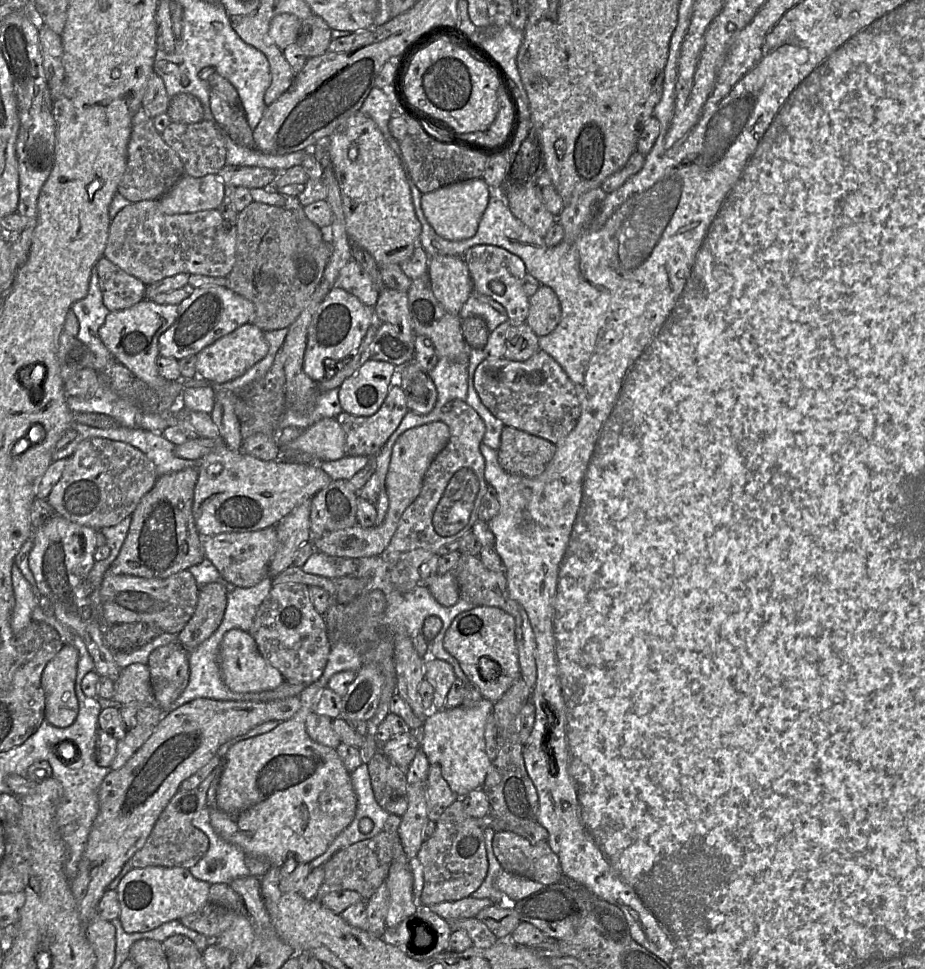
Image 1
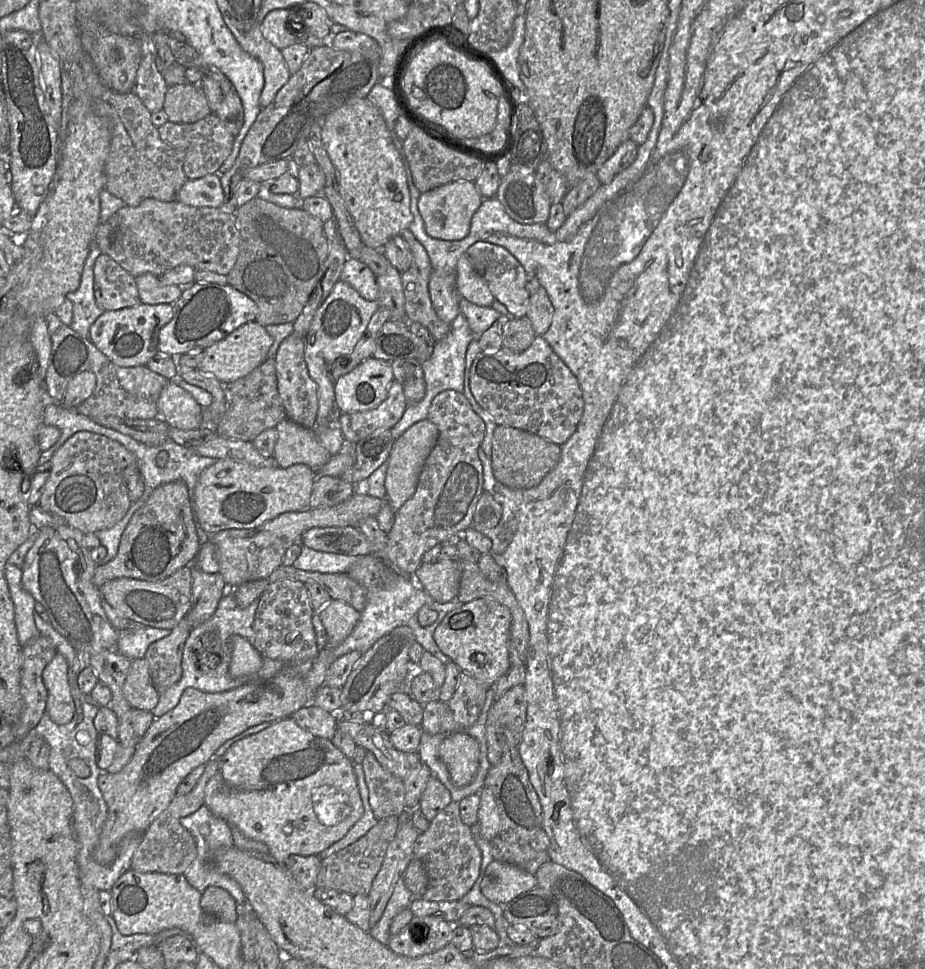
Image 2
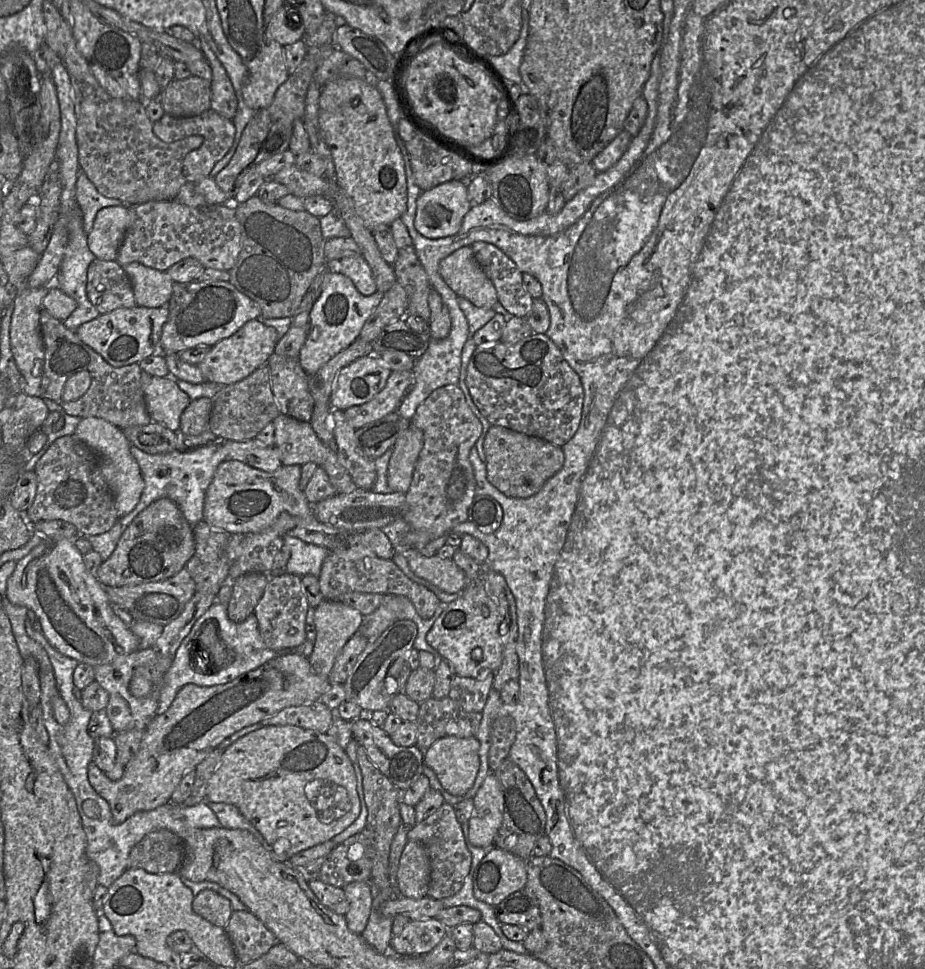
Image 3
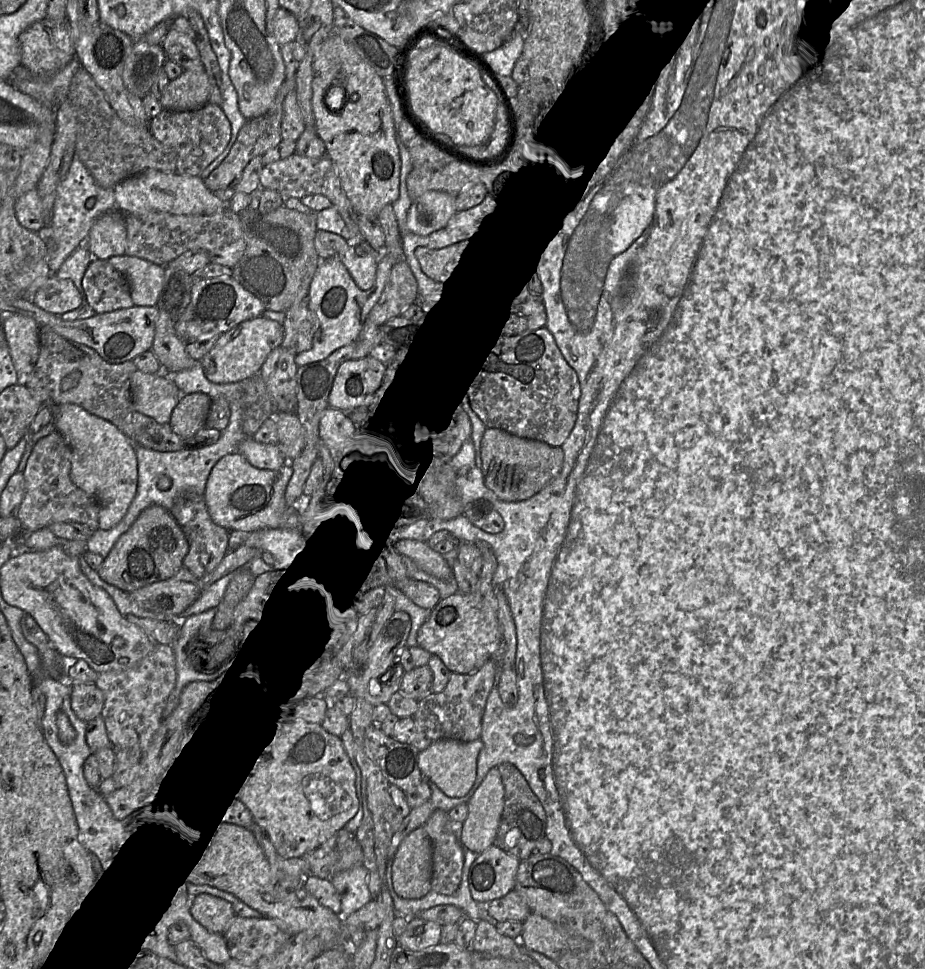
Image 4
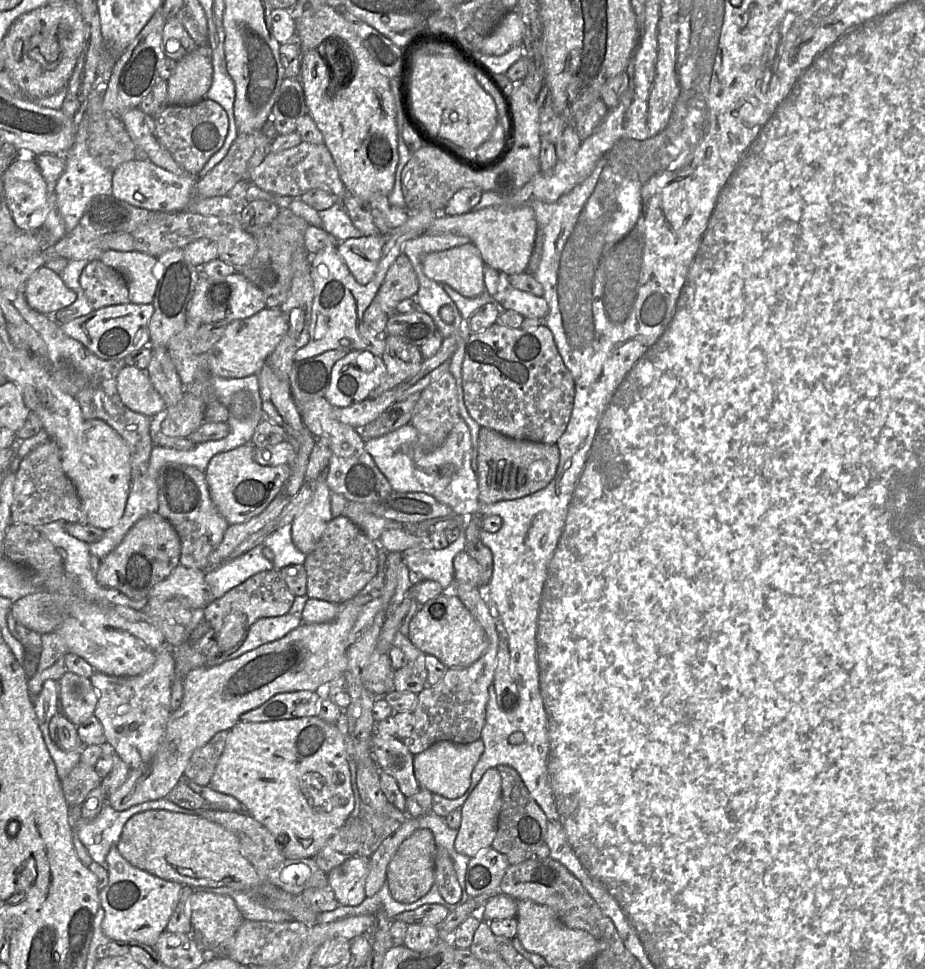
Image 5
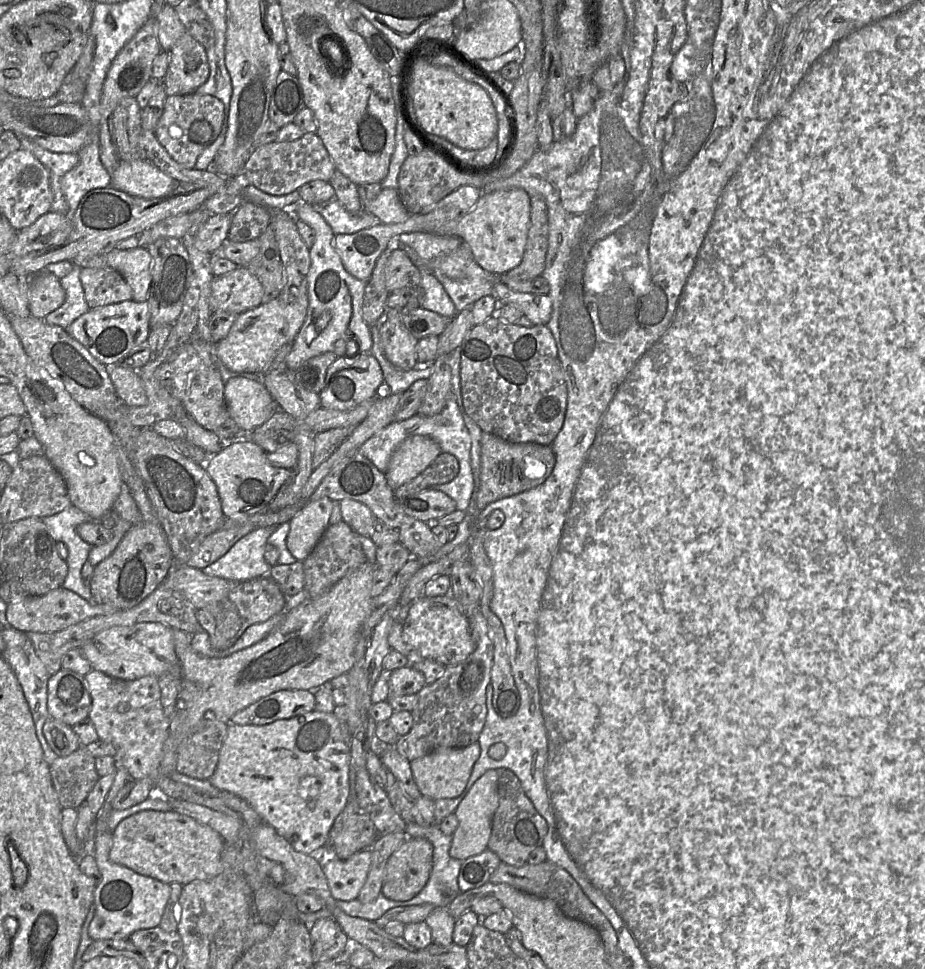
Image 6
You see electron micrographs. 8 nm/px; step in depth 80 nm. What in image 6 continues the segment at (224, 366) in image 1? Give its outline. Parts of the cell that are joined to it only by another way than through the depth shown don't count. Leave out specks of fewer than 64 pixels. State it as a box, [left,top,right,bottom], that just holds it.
[215,297,307,374]

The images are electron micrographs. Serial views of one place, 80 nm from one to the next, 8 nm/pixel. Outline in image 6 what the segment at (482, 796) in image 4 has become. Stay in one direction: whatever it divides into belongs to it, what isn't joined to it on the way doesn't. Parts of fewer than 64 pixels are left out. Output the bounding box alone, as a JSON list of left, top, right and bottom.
[449,769,498,860]

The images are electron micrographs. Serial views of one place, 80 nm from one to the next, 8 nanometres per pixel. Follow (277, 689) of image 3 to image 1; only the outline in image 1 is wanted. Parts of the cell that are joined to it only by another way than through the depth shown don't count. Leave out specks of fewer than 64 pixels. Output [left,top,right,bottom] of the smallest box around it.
[70,696,300,927]

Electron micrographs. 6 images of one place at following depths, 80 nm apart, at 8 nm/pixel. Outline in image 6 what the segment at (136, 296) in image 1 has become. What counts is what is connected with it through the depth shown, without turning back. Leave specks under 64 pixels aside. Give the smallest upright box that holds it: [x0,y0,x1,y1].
[80,268,132,309]

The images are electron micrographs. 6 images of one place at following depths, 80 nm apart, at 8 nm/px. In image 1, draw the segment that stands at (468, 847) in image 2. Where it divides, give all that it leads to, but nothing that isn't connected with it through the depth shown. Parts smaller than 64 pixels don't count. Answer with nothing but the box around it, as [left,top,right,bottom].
[417,799,489,906]

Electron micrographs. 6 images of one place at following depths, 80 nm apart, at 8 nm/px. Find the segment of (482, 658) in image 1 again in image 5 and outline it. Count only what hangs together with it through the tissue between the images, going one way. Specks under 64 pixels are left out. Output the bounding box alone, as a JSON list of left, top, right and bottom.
[408,592,488,668]

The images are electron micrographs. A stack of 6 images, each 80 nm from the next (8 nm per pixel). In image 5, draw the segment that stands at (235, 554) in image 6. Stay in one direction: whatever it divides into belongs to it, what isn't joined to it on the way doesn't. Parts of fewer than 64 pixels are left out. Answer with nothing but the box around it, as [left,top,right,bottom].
[205,544,274,600]

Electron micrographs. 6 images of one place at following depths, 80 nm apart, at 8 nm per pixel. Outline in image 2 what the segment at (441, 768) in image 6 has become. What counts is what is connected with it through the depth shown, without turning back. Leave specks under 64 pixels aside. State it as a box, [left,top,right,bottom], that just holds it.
[438,732,480,787]

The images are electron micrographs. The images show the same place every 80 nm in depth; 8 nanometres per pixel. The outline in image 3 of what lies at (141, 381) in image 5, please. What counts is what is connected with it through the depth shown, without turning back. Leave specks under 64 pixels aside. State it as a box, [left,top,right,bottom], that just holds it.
[144,376,191,431]

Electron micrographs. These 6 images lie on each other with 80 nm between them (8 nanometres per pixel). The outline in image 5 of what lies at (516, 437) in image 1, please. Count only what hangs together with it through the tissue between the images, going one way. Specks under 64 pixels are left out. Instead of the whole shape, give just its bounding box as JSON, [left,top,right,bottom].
[478,427,560,506]

